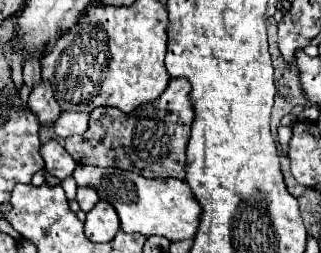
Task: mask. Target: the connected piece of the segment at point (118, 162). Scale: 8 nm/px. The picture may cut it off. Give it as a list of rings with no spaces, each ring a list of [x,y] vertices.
[[[171,78],[161,98],[139,106],[133,114],[123,114],[115,106],[95,108],[89,116],[89,128],[79,136],[65,138],[65,150],[77,164],[83,166],[113,166],[137,172],[143,178],[185,180],[185,148],[195,116],[189,92],[191,84],[187,82],[187,78]]]

